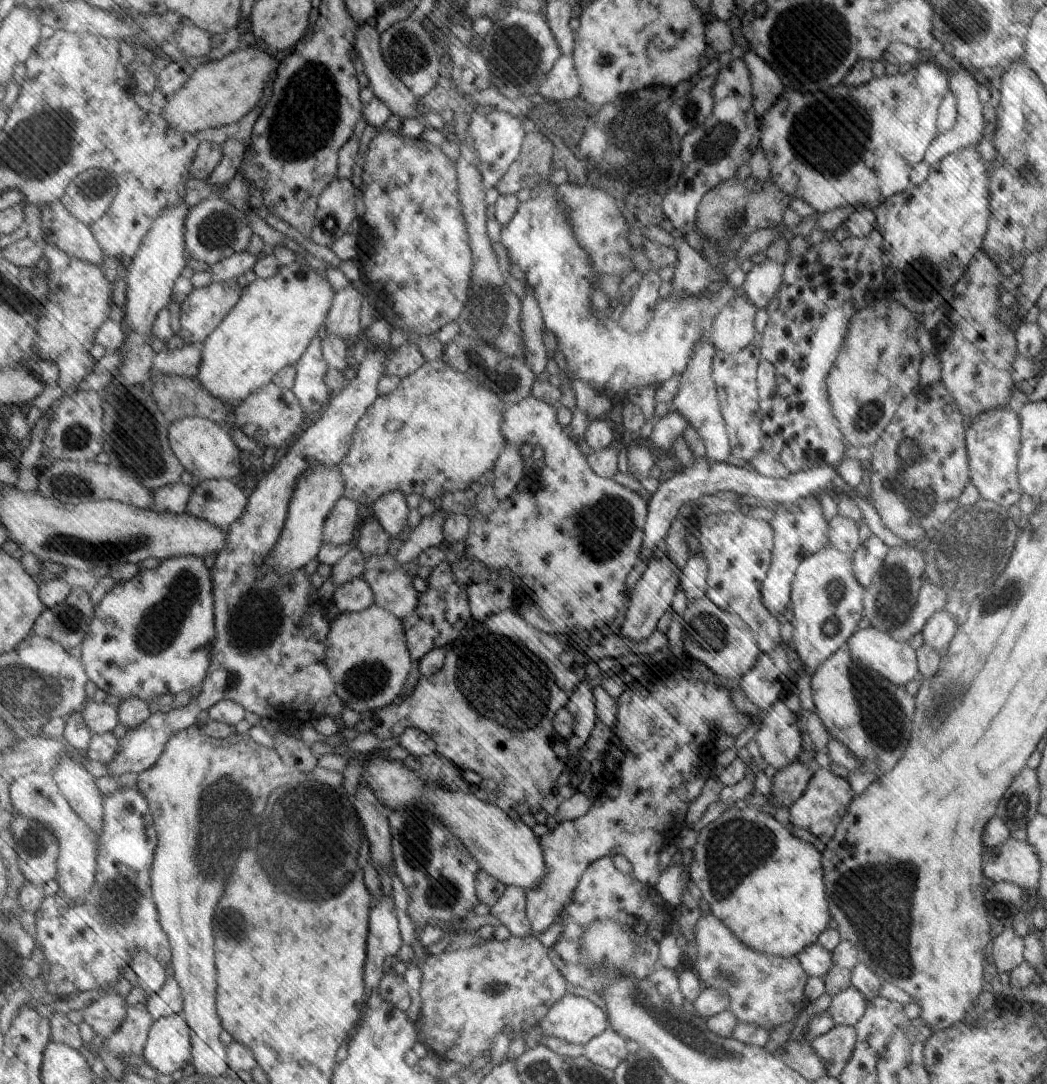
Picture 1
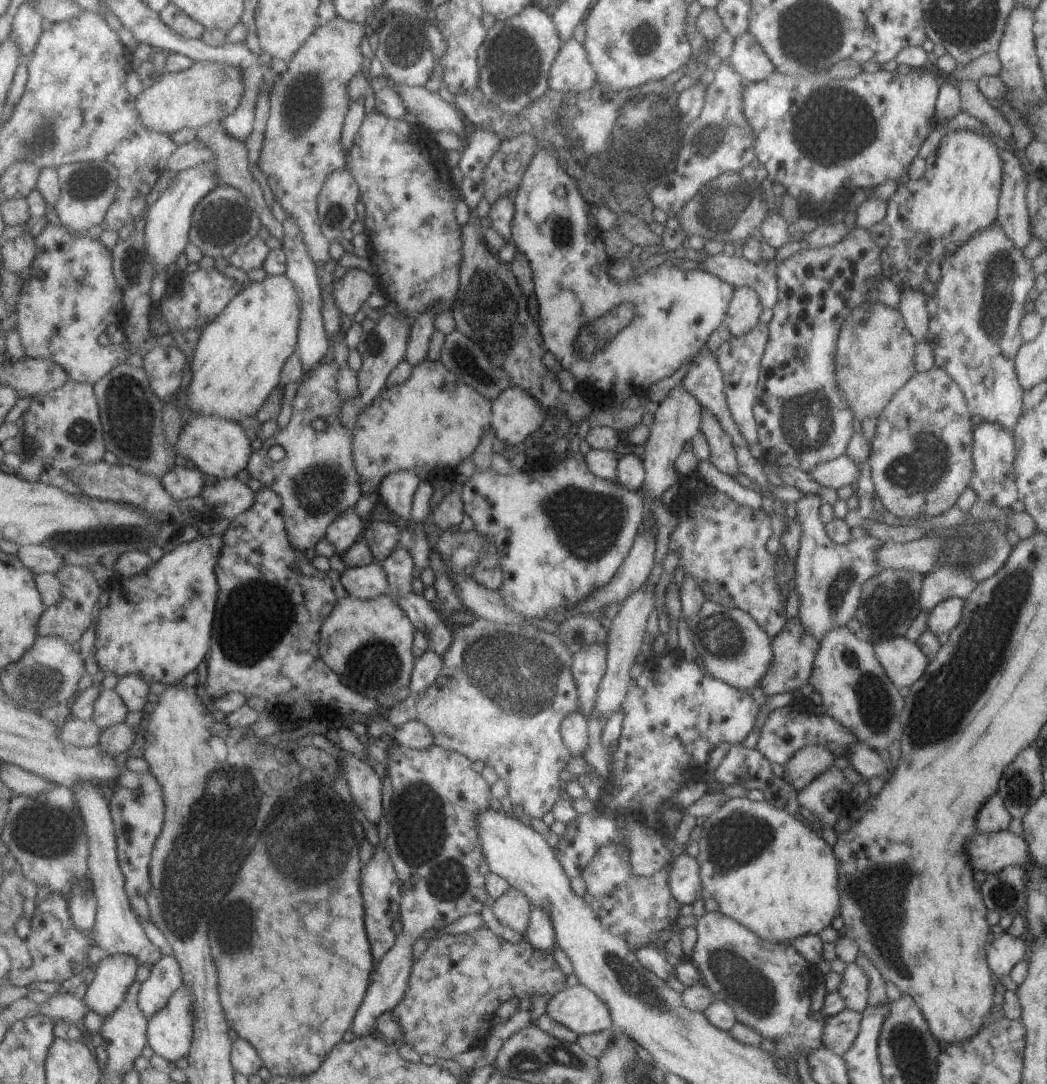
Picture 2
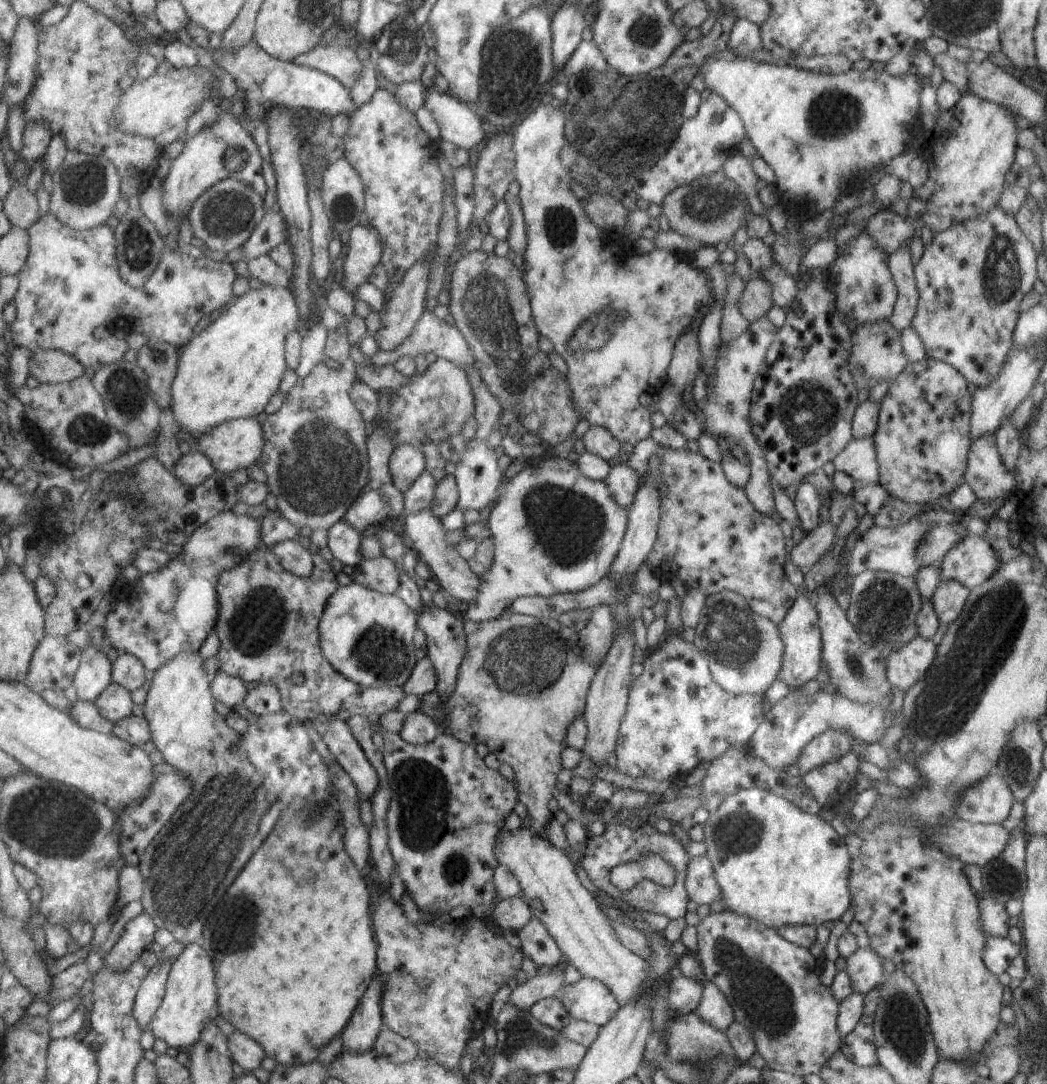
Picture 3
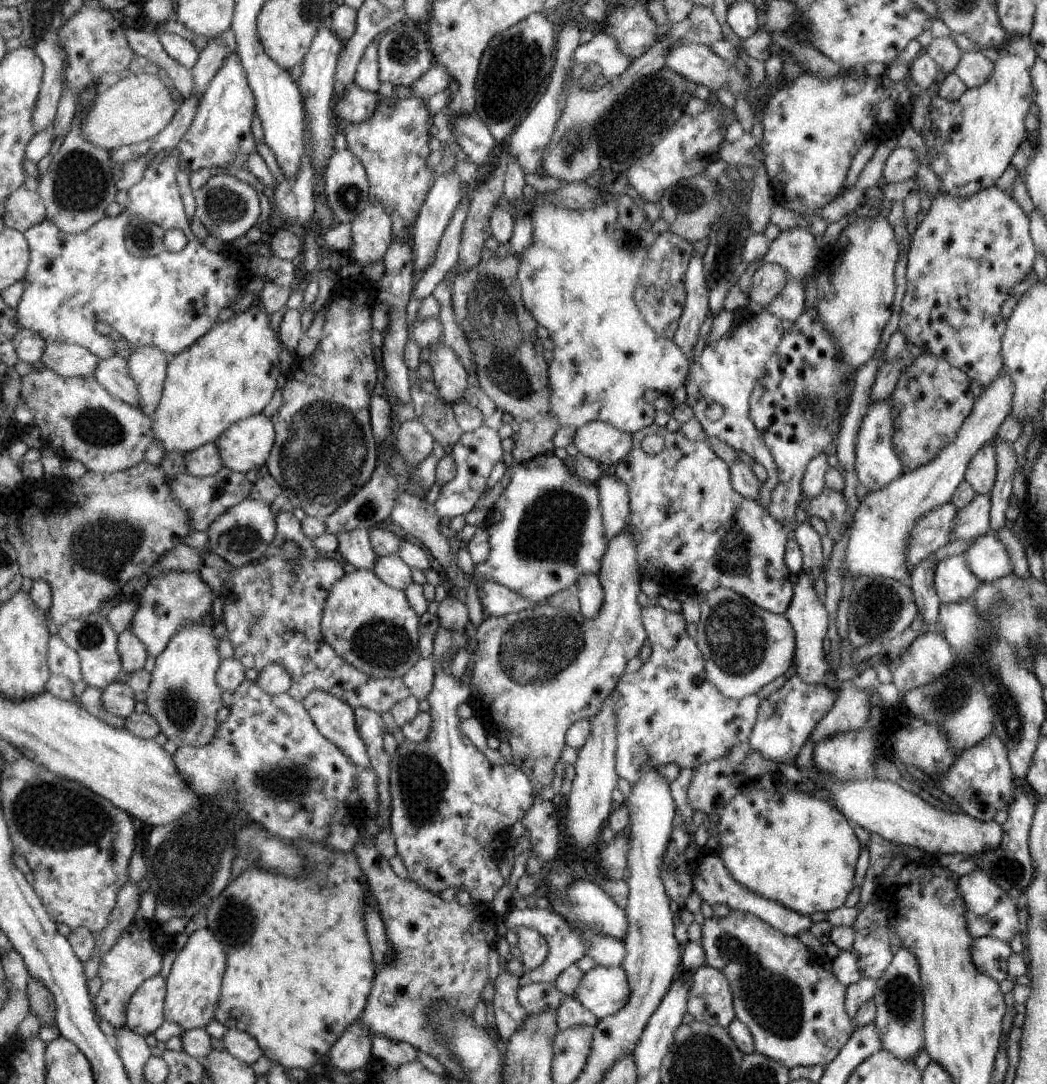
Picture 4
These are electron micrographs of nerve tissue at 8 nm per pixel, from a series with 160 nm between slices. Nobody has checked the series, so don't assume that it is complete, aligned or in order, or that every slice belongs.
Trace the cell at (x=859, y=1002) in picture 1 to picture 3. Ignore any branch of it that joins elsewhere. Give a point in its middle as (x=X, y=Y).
(x=863, y=968)

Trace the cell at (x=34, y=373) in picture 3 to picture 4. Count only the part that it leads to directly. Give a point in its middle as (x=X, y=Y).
(x=70, y=360)

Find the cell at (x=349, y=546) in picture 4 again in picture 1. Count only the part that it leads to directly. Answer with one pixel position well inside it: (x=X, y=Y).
(x=341, y=527)

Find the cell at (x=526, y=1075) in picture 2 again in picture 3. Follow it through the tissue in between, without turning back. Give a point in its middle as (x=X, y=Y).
(x=524, y=1044)

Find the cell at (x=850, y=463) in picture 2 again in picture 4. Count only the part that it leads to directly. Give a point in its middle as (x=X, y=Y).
(x=877, y=463)

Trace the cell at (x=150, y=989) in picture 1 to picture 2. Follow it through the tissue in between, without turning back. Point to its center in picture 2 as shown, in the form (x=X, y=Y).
(x=120, y=931)

